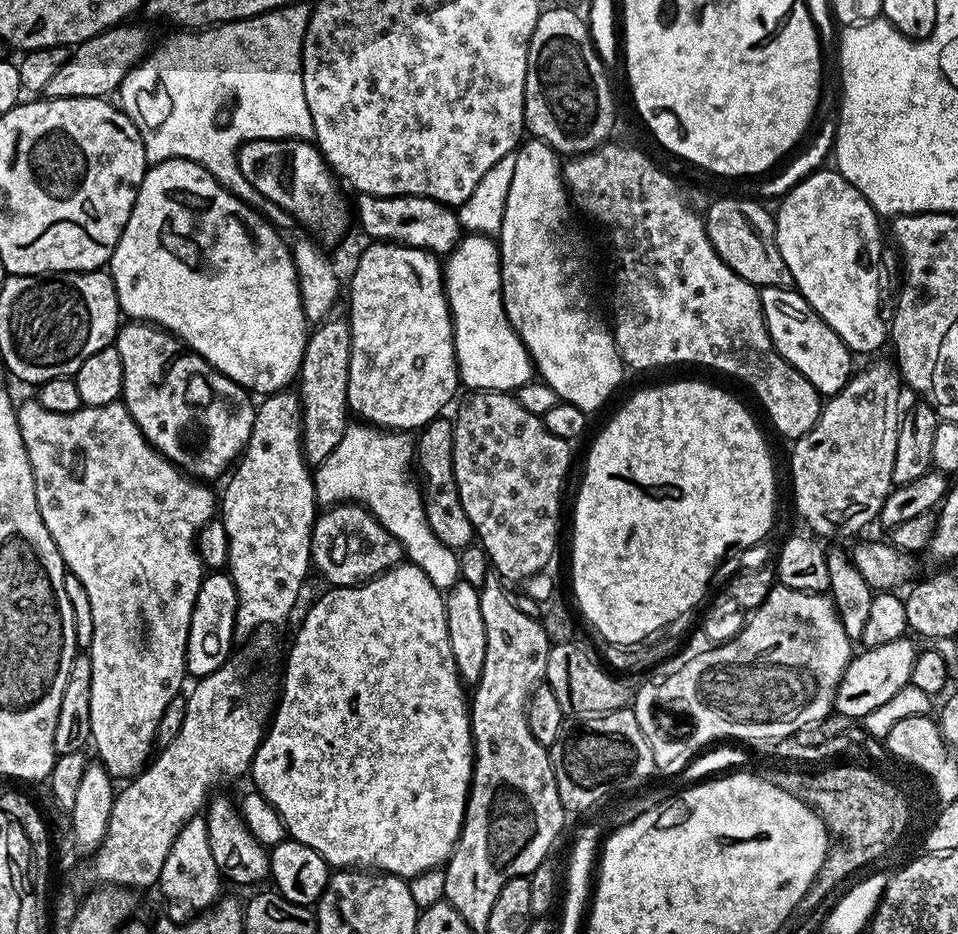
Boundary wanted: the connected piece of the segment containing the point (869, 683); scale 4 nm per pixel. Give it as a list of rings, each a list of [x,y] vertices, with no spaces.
[[[895,640],[883,646],[863,649],[853,655],[844,671],[842,682],[836,688],[835,711],[844,717],[862,720],[866,714],[878,709],[882,702],[894,698],[898,690],[907,686],[912,679],[918,651],[917,645],[912,645],[910,640]]]

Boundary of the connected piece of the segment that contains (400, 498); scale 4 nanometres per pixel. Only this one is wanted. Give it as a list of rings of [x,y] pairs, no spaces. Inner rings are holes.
[[[363,422],[357,423],[355,426],[350,426],[346,430],[346,434],[342,438],[342,442],[338,442],[338,446],[334,446],[334,454],[330,454],[330,458],[326,458],[326,462],[322,462],[315,469],[314,479],[316,482],[316,499],[321,505],[331,506],[333,504],[343,504],[345,502],[351,502],[353,504],[362,504],[377,520],[391,536],[397,536],[401,544],[405,546],[411,546],[411,544],[420,544],[420,557],[418,557],[418,563],[420,568],[428,575],[430,582],[434,582],[434,586],[441,590],[447,590],[455,586],[456,581],[460,579],[460,557],[451,548],[447,548],[442,542],[438,542],[438,538],[434,538],[434,534],[430,530],[430,526],[426,522],[426,510],[424,509],[424,498],[422,495],[422,488],[419,483],[416,484],[412,481],[411,472],[414,472],[414,440],[407,432],[397,432],[395,430],[385,430],[375,426],[369,426]]]

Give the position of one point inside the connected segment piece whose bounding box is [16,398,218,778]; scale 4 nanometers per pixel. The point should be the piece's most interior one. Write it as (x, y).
(125, 519)

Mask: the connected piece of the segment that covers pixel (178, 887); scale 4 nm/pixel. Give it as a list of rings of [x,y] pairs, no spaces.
[[[197,814],[184,823],[182,830],[178,830],[174,846],[170,846],[170,854],[166,854],[166,866],[162,866],[158,889],[164,895],[165,902],[177,912],[175,915],[184,918],[211,909],[221,895],[220,884],[222,877],[210,854],[207,822],[203,815]]]

